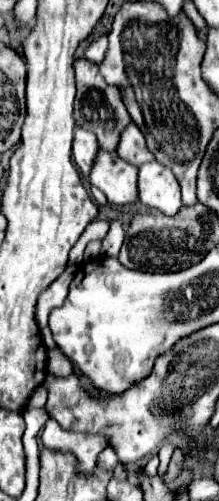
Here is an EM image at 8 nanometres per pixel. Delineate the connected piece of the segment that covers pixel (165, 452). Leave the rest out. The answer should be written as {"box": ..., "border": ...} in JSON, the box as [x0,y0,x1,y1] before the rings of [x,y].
{"box":[158,444,174,476],"border":[[[162,444],[162,448],[160,448],[160,452],[158,452],[158,456],[160,456],[160,468],[158,468],[158,474],[162,476],[162,470],[168,466],[168,462],[170,462],[170,458],[172,458],[172,452],[174,452],[174,446],[172,444]]]}

